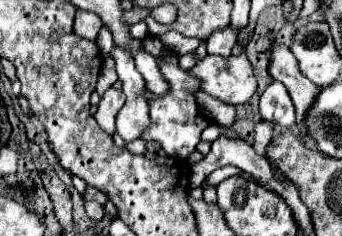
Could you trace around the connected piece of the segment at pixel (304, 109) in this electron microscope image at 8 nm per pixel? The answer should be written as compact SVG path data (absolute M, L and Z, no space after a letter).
M284 45L270 47L270 75L276 81L282 81L286 85L286 89L294 101L294 107L296 107L300 135L304 137L304 141L312 141L308 127L306 127L306 115L308 115L308 109L312 109L322 87L308 81L308 77L304 77L304 73L298 67L296 57Z

